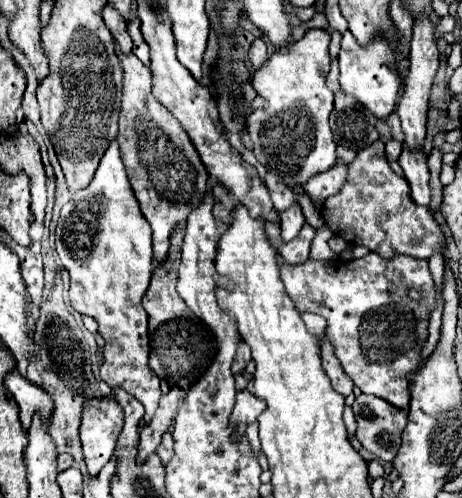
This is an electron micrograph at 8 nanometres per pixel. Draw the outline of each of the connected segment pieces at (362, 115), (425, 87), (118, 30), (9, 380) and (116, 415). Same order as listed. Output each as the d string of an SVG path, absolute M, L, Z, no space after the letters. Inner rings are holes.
M332 58L332 68L328 74L328 88L334 92L334 110L330 116L330 128L336 144L352 148L356 152L368 148L378 140L376 118L356 104L356 100L348 98L338 86L338 60Z
M418 14L414 22L414 36L410 42L410 60L412 68L408 70L408 80L404 80L404 96L398 104L398 116L402 120L402 132L404 132L404 144L408 148L420 148L426 140L426 122L428 122L428 98L430 98L430 86L434 80L434 74L440 66L440 52L438 52L438 38L434 34L434 22L430 14Z
M110 6L104 8L104 22L106 22L106 28L110 30L110 34L114 36L116 44L120 44L120 50L124 52L132 52L132 38L126 30L126 22L124 18Z
M12 368L8 372L8 376L4 378L4 386L10 390L10 394L14 396L14 400L20 406L20 420L22 420L24 430L30 428L30 420L32 420L34 412L40 412L44 416L44 422L50 420L50 414L52 414L52 408L54 408L52 398L40 386L22 378L16 372L16 368Z
M114 396L90 400L88 408L84 408L80 440L90 478L96 478L114 456L122 424L122 408L116 404Z

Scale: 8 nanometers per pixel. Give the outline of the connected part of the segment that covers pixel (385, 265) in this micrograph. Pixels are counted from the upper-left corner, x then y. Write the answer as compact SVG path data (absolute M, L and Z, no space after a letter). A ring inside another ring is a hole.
M368 254L360 260L350 260L338 264L336 260L306 260L302 264L282 264L282 282L286 292L296 300L298 312L322 314L328 320L326 334L334 344L334 354L344 366L346 374L364 394L380 396L400 410L410 406L410 378L408 374L416 370L420 362L420 348L428 336L428 316L434 308L434 282L430 280L428 260L418 260L412 256L394 256L390 260L378 254ZM408 284L422 292L420 304L410 300Z

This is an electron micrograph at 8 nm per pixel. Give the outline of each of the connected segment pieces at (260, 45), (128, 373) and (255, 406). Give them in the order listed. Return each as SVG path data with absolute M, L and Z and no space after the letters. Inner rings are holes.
M256 38L252 42L252 46L250 46L250 62L256 68L260 68L266 60L268 60L268 46L266 46L266 42L262 38Z
M112 140L108 150L104 152L100 166L94 174L92 184L88 188L76 192L72 196L72 214L68 214L66 206L62 208L58 226L56 226L56 250L64 264L64 268L70 274L70 302L72 308L78 310L84 316L92 316L98 322L98 334L104 338L104 362L100 366L100 376L108 386L122 386L128 390L145 408L143 417L149 423L160 400L160 380L154 376L154 372L148 368L148 318L142 306L142 296L150 286L152 276L152 242L150 242L150 224L144 220L138 200L134 198L134 192L130 188L118 142Z
M242 390L236 394L236 406L232 410L232 424L252 424L258 420L258 416L266 410L266 404L250 394L248 390Z

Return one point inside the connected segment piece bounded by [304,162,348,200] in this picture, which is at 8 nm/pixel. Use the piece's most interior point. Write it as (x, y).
(321, 186)

